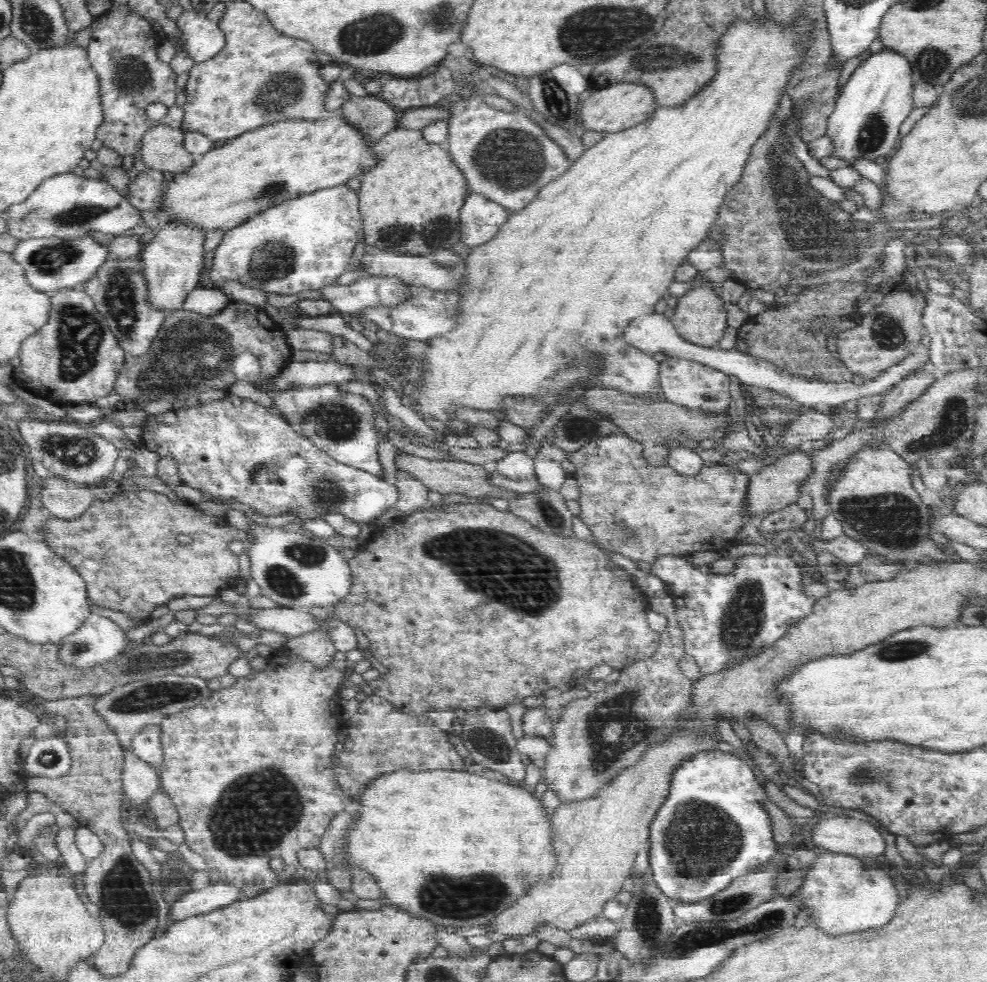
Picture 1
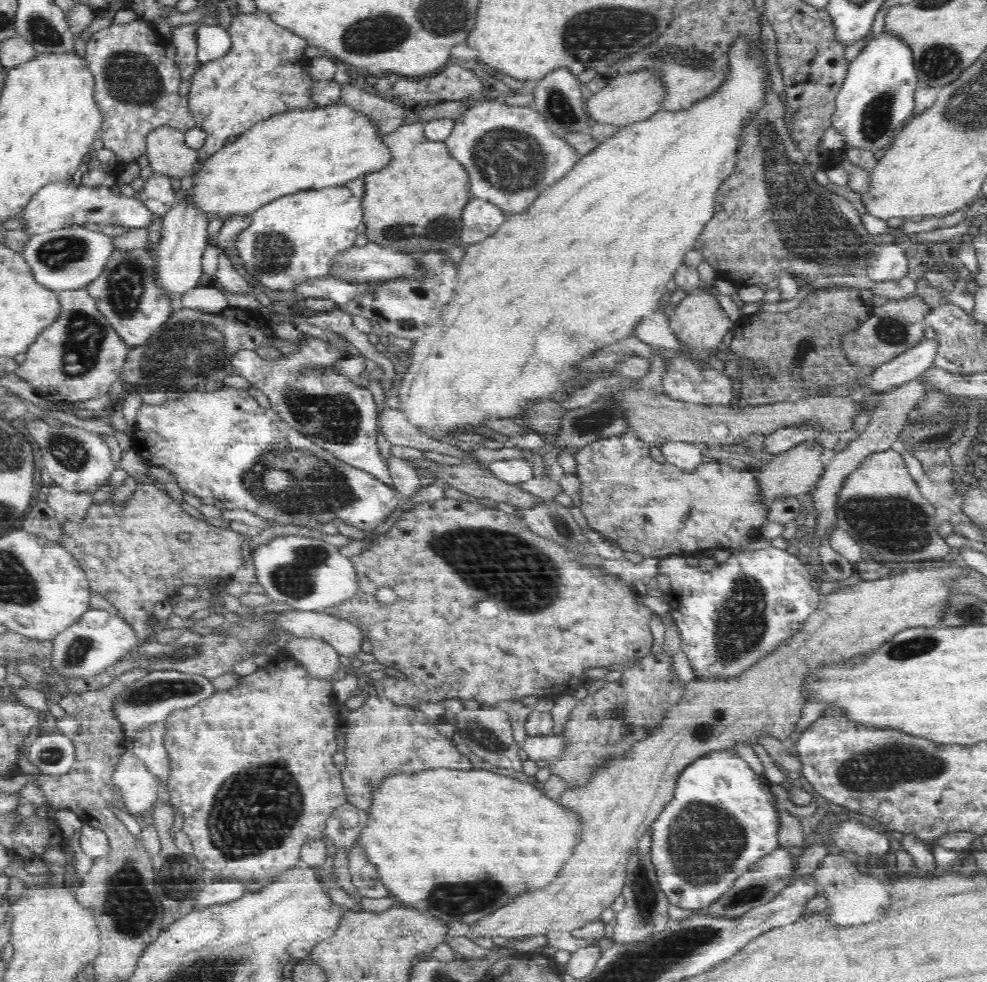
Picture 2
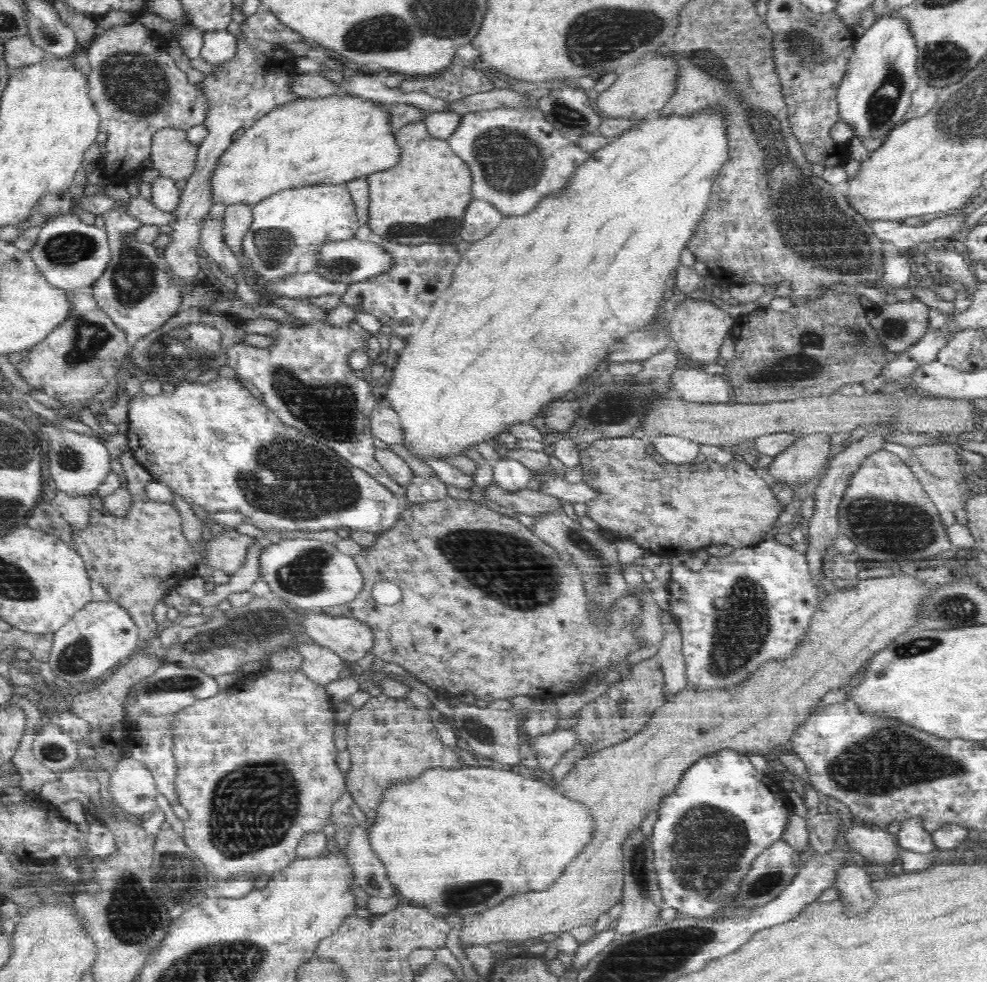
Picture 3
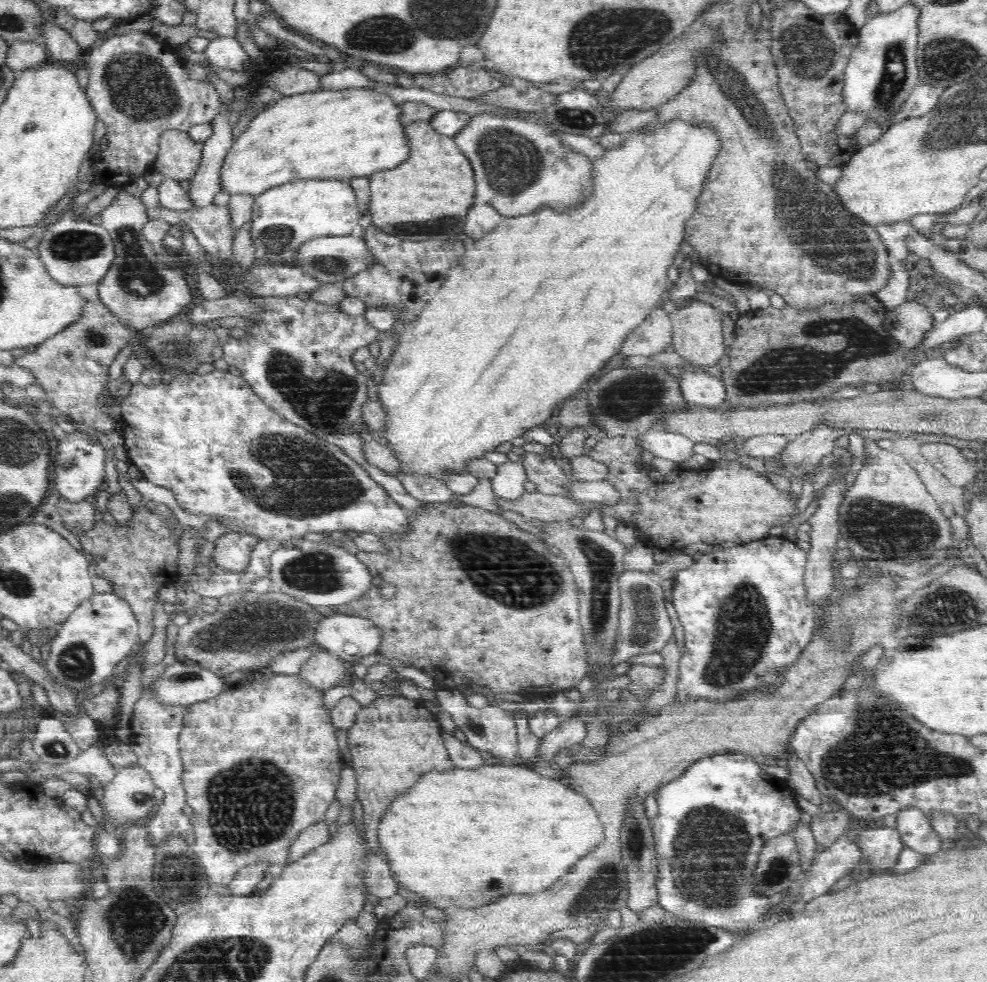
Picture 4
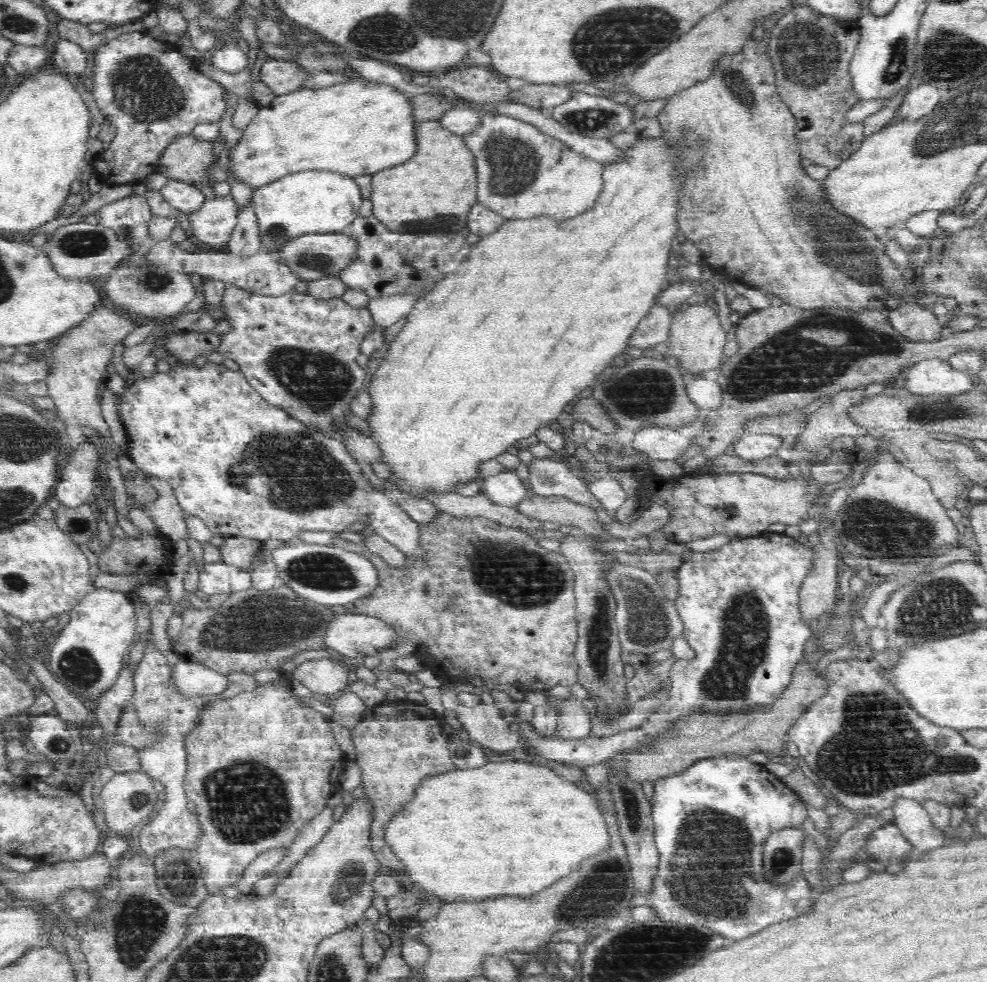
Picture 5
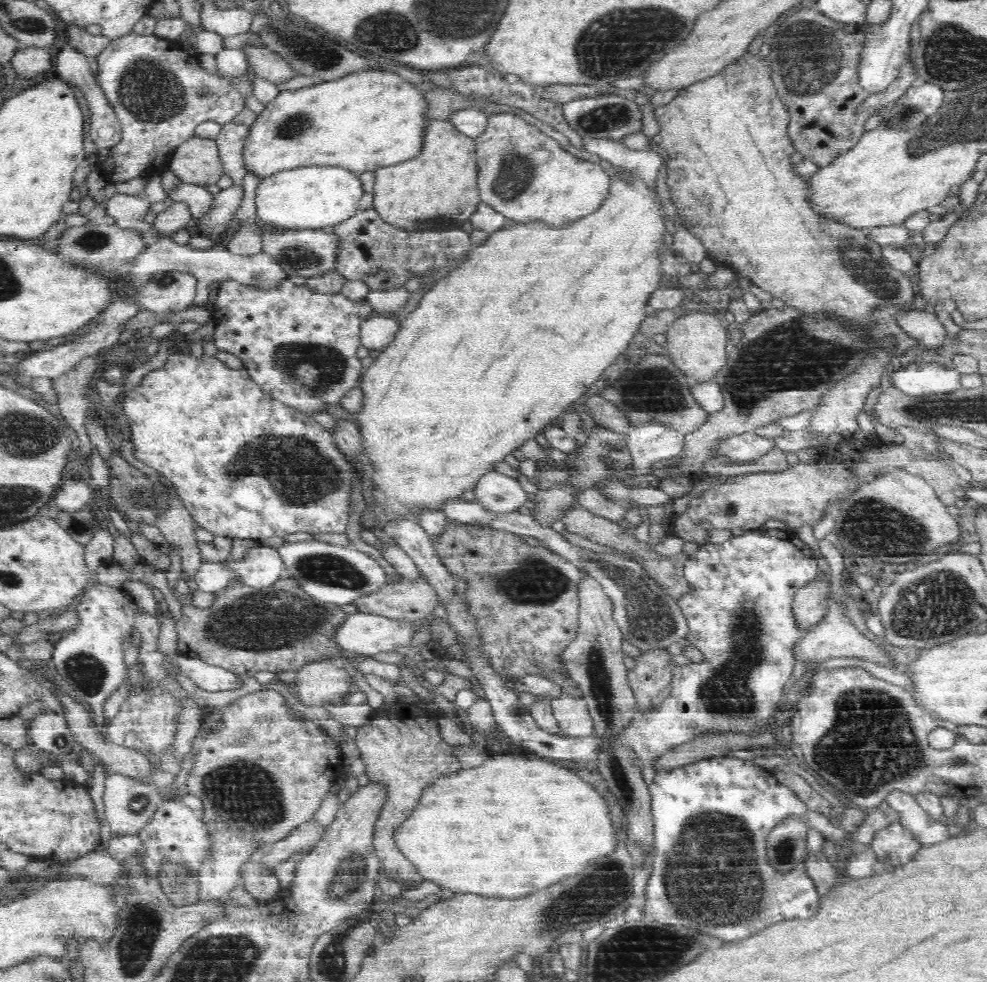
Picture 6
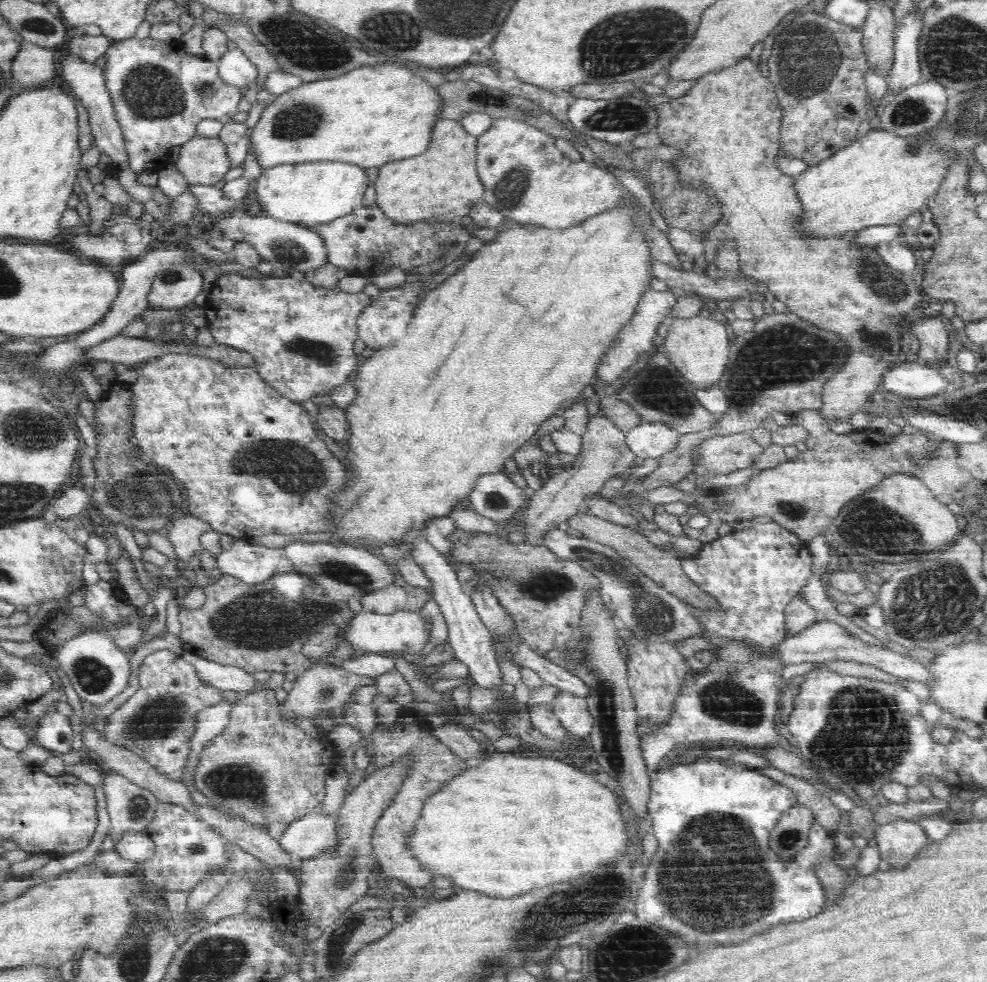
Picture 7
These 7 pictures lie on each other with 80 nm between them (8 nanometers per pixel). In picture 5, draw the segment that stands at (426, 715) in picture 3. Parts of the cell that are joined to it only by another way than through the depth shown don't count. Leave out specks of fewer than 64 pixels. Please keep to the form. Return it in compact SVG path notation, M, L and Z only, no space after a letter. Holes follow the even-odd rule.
M407 699L387 700L385 703L377 704L371 709L366 708L360 715L361 719L350 731L356 752L355 762L361 770L361 784L364 787L364 796L371 799L371 806L374 806L371 824L371 849L379 860L382 870L388 870L404 879L407 874L407 867L403 866L403 861L388 846L383 830L386 829L388 822L395 817L395 814L400 809L406 808L407 802L415 797L415 792L418 790L420 783L424 782L428 777L450 772L456 769L457 766L454 765L450 757L448 750L449 740L442 734L440 717L437 717L426 705Z

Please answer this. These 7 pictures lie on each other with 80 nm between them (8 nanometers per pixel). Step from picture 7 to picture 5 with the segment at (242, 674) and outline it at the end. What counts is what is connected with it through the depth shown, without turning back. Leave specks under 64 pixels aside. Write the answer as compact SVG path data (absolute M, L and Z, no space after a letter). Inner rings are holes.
M180 658L171 670L171 684L178 694L197 699L220 694L226 690L228 679L204 664Z

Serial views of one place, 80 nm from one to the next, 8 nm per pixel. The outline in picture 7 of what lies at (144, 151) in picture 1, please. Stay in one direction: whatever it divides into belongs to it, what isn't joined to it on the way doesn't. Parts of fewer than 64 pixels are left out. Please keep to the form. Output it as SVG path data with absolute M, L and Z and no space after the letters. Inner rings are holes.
M195 135L182 145L173 163L188 185L214 185L223 180L230 169L224 143L217 137Z

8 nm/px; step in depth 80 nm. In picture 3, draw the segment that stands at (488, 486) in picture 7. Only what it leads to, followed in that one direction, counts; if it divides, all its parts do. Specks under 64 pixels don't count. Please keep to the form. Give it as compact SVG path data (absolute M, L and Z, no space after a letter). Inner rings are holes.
M501 458L493 461L493 480L503 490L516 492L528 488L528 484L533 479L530 470L516 460Z

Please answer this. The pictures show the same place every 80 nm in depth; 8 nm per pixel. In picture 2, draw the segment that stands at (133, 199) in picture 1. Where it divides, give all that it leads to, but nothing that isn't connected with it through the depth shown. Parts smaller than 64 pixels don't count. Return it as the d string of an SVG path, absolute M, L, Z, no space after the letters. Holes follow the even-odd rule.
M152 173L145 181L142 190L135 197L142 199L158 215L166 214L176 200L176 194L168 175Z

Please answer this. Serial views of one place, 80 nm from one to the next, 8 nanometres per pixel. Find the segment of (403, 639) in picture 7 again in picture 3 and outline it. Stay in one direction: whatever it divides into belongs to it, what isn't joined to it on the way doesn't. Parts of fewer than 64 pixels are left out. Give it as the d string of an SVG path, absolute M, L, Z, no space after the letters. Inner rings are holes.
M305 612L302 620L304 641L324 645L347 663L360 660L375 641L368 624L352 618L332 618L328 614Z

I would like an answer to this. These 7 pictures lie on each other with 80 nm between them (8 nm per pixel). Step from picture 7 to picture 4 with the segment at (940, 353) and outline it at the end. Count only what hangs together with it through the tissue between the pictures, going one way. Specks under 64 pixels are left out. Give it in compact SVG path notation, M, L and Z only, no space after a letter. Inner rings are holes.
M906 301L900 306L887 309L883 318L887 333L906 347L919 346L934 324L932 307L916 301Z

